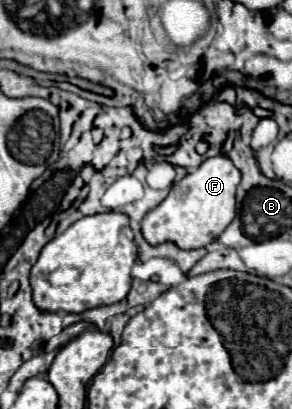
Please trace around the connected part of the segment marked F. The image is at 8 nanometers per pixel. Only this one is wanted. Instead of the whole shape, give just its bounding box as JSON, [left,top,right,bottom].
[141,156,241,250]

